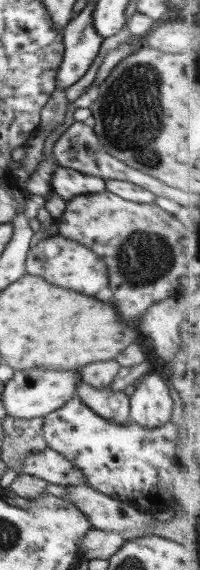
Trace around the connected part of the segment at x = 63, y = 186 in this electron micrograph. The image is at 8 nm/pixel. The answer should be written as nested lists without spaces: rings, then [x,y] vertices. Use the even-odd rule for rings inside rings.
[[[56,166],[52,171],[50,188],[59,195],[65,203],[73,196],[101,192],[104,180],[96,176],[81,174],[72,168]]]

